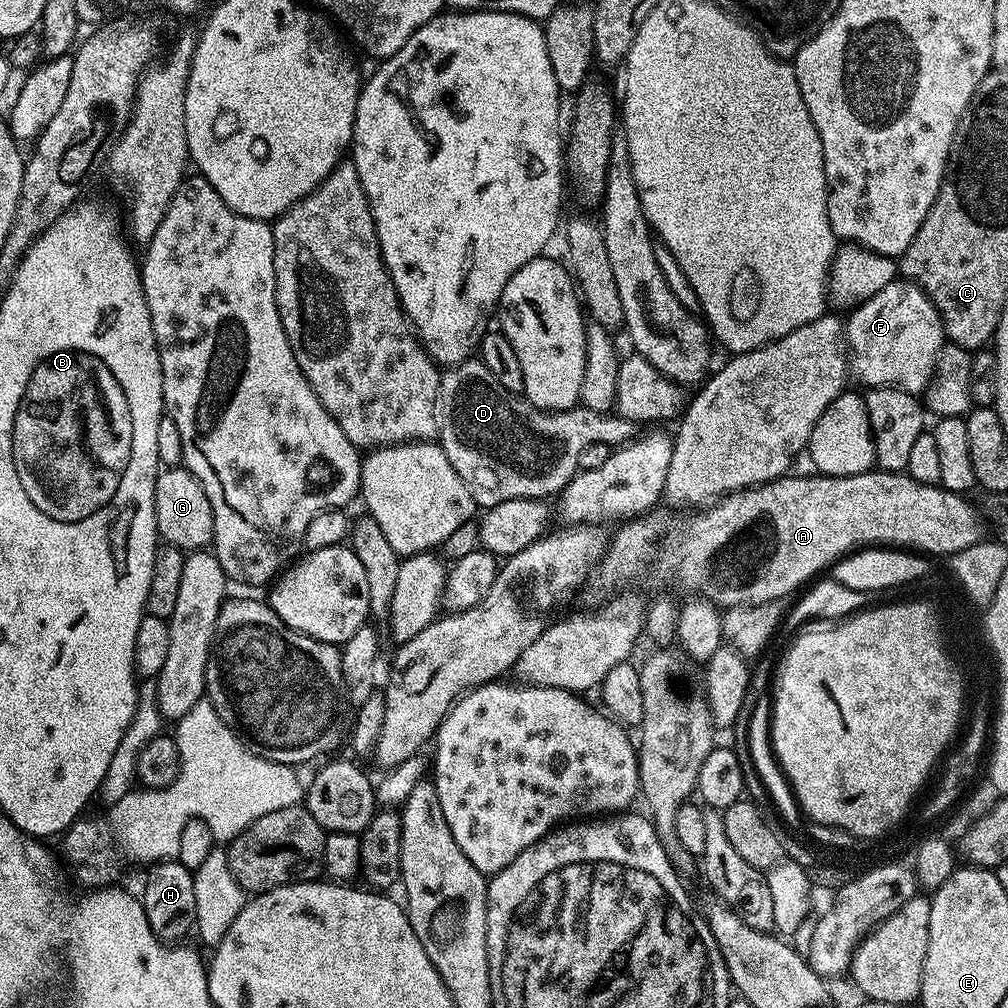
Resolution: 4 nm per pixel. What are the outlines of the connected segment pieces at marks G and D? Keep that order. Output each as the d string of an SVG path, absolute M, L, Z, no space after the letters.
M177 466L164 468L156 477L156 489L154 490L154 514L156 515L156 530L159 539L166 544L173 544L181 550L204 550L212 543L214 534L214 514L210 510L210 498L206 498L206 490L187 468Z
M478 358L451 365L440 378L438 443L450 465L454 466L462 482L472 492L473 502L484 510L514 498L538 500L552 495L555 497L575 478L580 466L578 454L582 454L586 446L623 446L637 439L637 436L637 425L615 414L595 412L583 406L567 408L564 412L546 412L543 408L535 408L523 395L506 390L506 386L502 386Z

